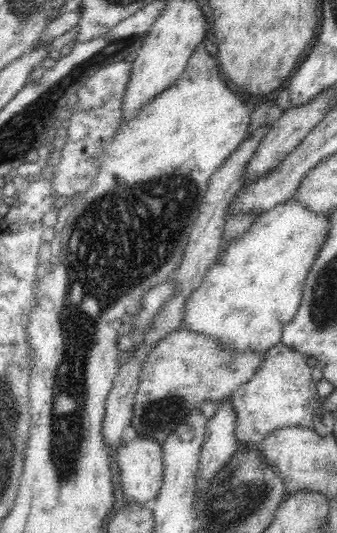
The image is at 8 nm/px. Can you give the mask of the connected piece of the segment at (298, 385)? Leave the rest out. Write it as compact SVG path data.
M280 342L268 350L252 378L224 398L232 403L232 410L236 411L234 434L237 444L256 445L279 428L312 427L314 408L321 397L311 372L307 356L293 348Z

